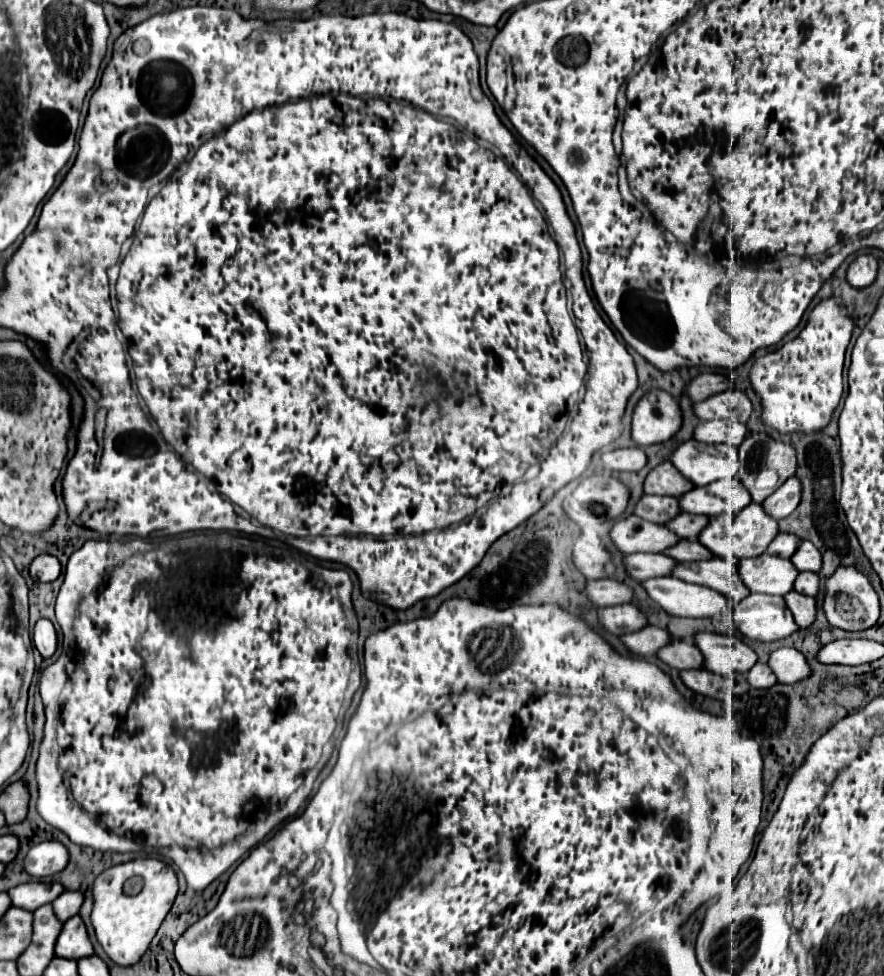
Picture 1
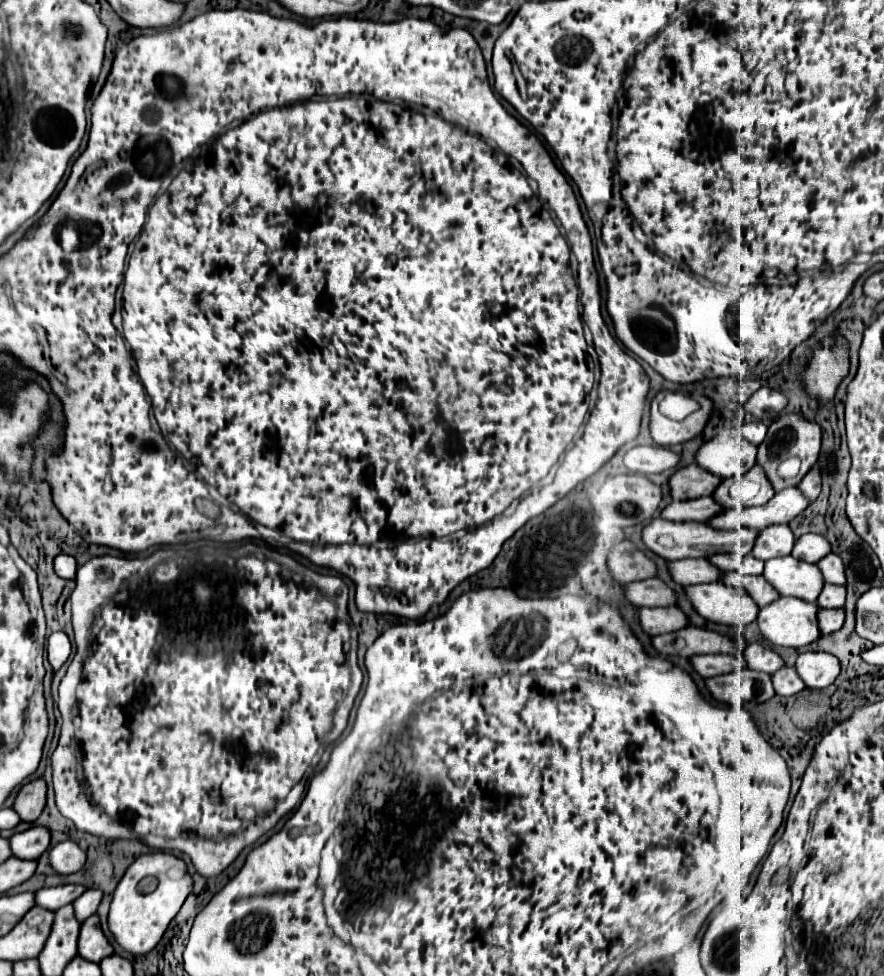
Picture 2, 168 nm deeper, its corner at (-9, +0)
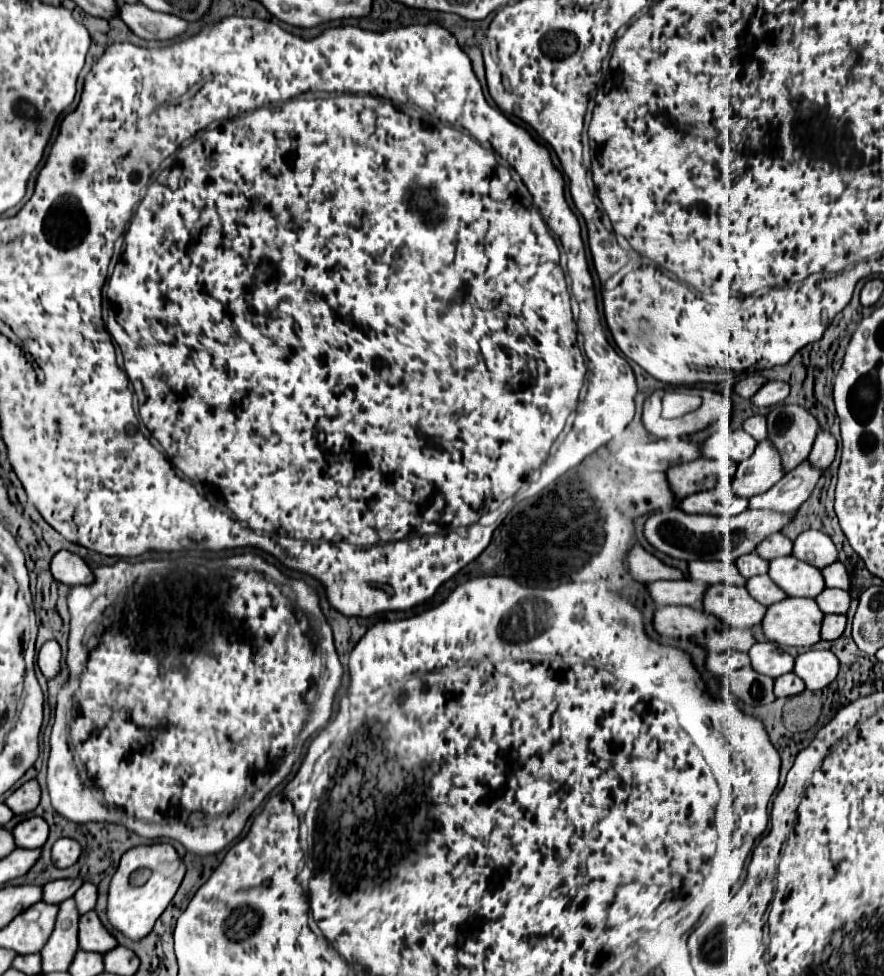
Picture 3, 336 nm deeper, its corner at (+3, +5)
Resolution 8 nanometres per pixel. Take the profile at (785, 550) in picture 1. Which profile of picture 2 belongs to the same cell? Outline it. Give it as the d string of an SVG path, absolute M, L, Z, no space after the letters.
M806 534L796 540L792 556L798 560L816 564L816 560L822 560L822 556L828 556L830 552L832 552L832 546L826 538L822 538L820 534Z

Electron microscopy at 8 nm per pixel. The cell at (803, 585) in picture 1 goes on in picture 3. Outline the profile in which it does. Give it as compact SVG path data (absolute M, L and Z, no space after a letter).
M826 587L816 597L816 603L824 613L846 613L848 605L850 605L850 595L848 595L848 591Z

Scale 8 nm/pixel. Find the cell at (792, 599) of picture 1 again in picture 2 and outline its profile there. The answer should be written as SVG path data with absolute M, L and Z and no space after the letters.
M818 610L818 622L820 622L820 632L822 634L832 634L844 626L846 614L844 610Z

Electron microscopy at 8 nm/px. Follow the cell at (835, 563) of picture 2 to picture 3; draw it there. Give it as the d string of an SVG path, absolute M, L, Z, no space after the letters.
M840 561L830 563L820 571L822 571L822 577L826 581L826 587L836 587L836 589L848 589L850 587L850 577L846 573L846 567Z

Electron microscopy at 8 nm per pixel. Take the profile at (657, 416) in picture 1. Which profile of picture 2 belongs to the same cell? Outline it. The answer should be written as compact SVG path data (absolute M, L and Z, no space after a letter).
M658 394L652 400L652 418L650 418L650 434L652 434L656 444L660 444L660 446L682 444L682 442L688 442L688 440L696 438L704 430L708 418L712 414L712 400L710 398L704 396L702 398L702 408L698 412L690 414L682 422L674 422L674 420L670 420L670 418L666 418L658 412L660 398L662 396Z

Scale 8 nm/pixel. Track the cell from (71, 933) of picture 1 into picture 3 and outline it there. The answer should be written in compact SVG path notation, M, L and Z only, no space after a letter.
M88 911L80 915L80 931L78 931L78 945L82 951L94 951L94 953L108 953L118 943L116 939L104 929L98 915L94 911Z

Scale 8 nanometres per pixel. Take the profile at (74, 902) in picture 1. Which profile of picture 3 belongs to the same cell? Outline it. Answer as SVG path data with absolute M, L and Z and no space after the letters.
M84 883L76 895L74 895L74 901L76 901L76 907L78 907L78 913L86 913L90 909L94 909L96 905L96 885L92 883Z

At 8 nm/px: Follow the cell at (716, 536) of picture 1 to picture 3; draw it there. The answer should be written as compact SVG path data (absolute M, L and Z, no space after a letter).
M772 533L768 535L762 543L758 543L758 547L754 549L756 555L760 555L762 559L770 561L770 559L776 559L776 557L782 557L782 555L790 555L792 551L792 541L782 535L782 533Z

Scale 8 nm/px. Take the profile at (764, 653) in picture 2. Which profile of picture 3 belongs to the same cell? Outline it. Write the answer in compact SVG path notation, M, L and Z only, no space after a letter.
M754 643L754 647L748 651L748 657L754 671L774 679L778 675L790 673L794 667L794 657L774 643Z

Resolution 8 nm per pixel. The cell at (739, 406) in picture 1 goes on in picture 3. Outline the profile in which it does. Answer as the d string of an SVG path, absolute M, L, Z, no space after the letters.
M766 381L754 395L752 395L752 403L756 407L772 407L782 403L790 393L790 387L784 381Z

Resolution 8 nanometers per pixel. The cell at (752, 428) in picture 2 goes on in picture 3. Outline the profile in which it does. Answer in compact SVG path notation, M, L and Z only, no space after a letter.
M754 415L754 417L748 417L742 425L742 429L752 435L756 441L762 441L766 439L766 417L764 415Z

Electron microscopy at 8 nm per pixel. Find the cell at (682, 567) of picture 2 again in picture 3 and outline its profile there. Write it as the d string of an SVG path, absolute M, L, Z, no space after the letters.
M690 561L688 563L690 579L696 583L732 583L744 585L746 579L738 573L736 565L726 565L722 561Z

